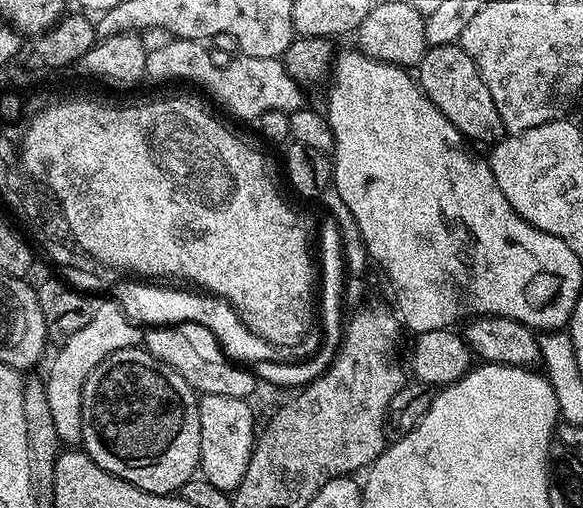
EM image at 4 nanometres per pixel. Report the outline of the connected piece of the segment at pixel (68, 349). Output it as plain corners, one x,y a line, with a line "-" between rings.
115,301
97,302
92,309
90,321
83,329
78,329
71,337
55,348
56,356
48,367
48,376
42,379
50,414
54,416
54,429
58,429
61,444
83,444
82,437
82,389
90,373
103,359
127,347
139,347
142,331

